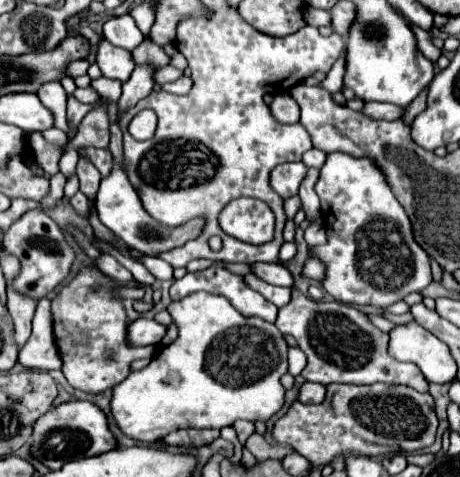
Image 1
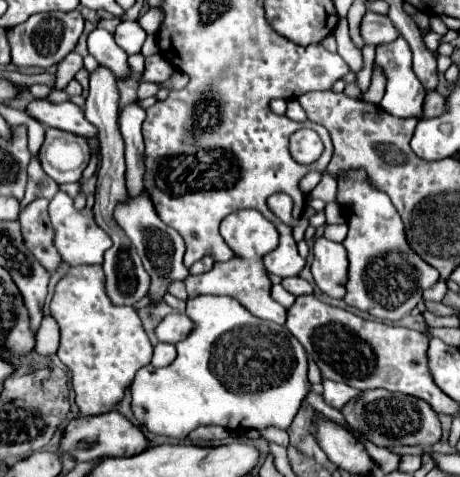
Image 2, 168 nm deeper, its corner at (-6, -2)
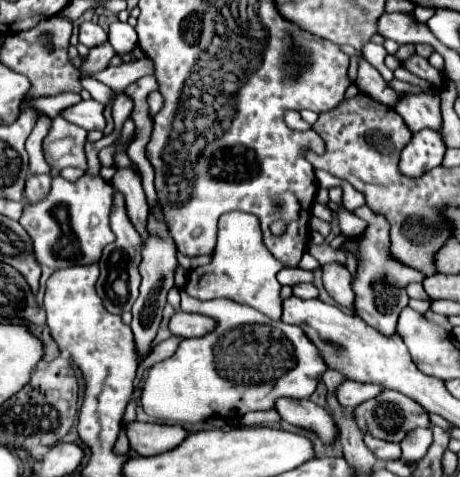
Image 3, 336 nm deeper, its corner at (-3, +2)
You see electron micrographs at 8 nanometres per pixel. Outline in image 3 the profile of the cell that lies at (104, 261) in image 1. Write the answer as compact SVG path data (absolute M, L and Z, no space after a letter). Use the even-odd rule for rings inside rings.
M83 174L77 182L55 176L49 194L37 204L25 204L21 226L33 240L35 260L51 270L99 262L101 252L115 240L109 226L115 188L101 176Z

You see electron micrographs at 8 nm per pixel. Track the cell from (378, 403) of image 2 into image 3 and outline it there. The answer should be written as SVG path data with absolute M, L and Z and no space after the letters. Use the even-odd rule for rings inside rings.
M383 390L379 398L367 400L357 406L355 418L365 434L397 444L409 430L429 426L427 412L419 404L415 404L415 400L395 390Z

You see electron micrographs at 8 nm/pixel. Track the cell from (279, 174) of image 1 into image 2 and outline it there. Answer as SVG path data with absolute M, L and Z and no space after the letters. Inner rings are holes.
M310 172L310 174L306 174L306 176L300 178L300 184L298 186L300 186L300 190L304 194L310 194L318 182L320 182L320 172Z

